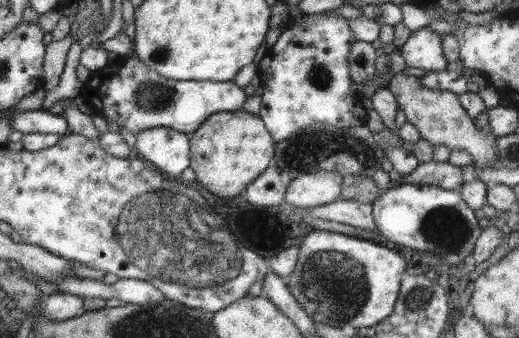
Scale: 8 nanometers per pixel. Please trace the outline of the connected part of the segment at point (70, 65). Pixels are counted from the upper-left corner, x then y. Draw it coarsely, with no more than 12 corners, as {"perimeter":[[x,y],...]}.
{"perimeter":[[71,43],[65,70],[41,104],[47,110],[59,100],[73,99],[84,83],[75,77],[79,44]]}

